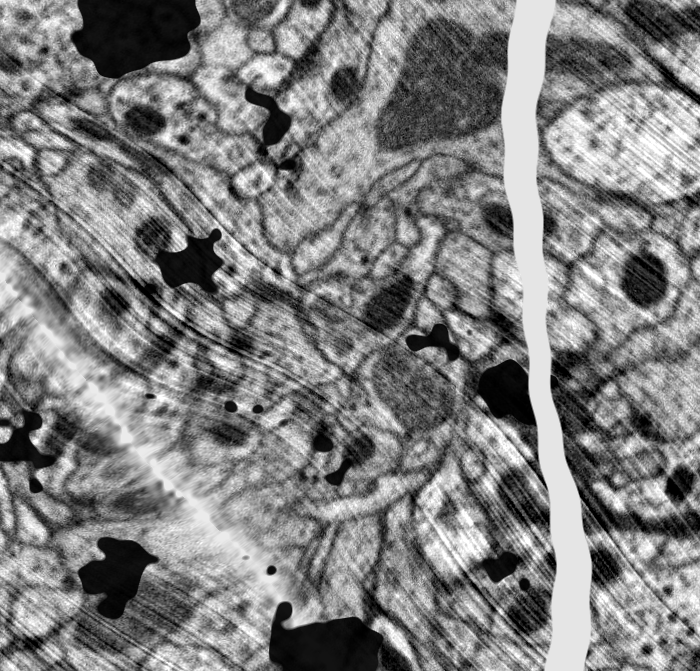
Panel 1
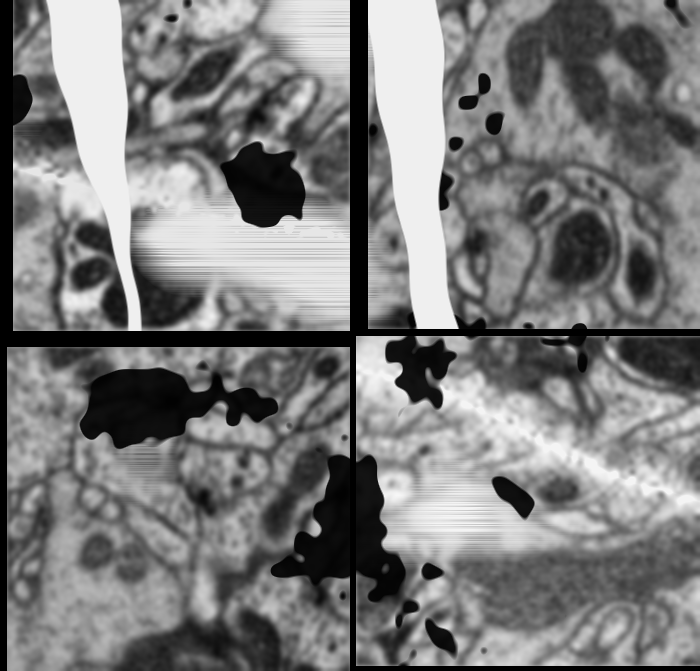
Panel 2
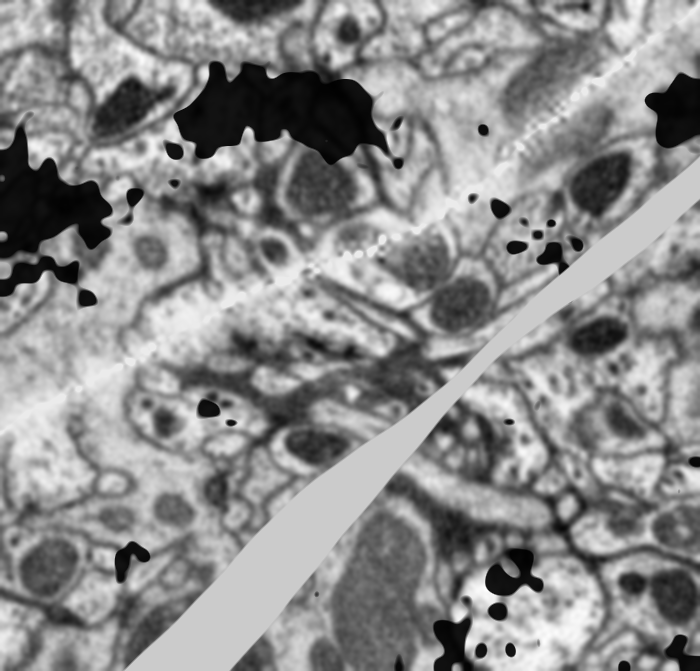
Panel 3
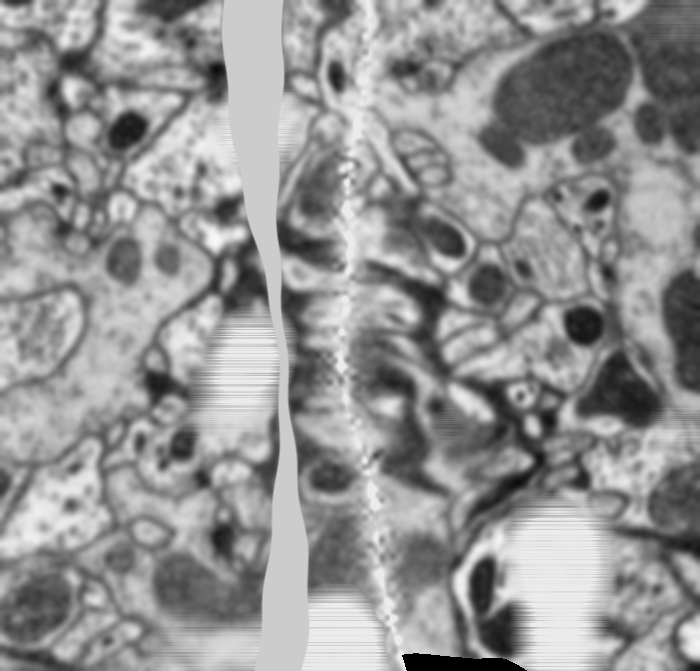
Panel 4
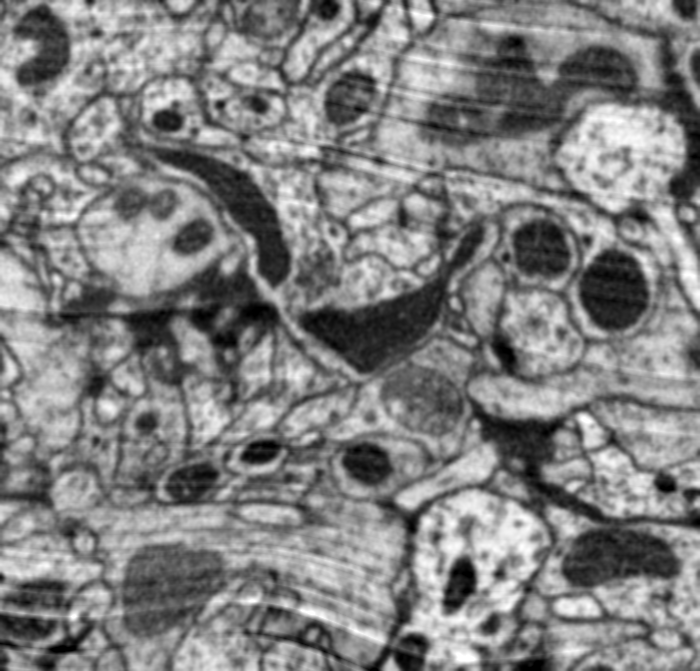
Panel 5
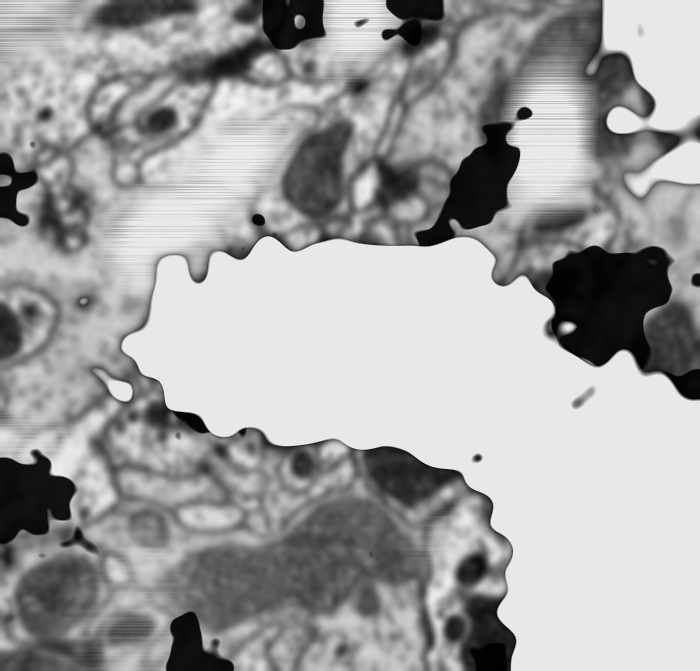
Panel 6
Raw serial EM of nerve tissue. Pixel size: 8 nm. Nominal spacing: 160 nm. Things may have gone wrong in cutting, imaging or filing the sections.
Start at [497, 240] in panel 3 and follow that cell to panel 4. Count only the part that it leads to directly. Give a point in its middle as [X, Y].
[549, 260]

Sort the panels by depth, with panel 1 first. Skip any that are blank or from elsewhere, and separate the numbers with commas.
1, 5, 2, 6, 4, 3

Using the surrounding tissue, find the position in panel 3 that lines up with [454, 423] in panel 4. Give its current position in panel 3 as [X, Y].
[398, 413]

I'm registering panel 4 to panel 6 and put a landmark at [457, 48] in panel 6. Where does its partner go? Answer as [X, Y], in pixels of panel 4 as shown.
[438, 68]

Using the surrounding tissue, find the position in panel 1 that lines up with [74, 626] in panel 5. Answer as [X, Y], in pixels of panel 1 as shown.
[38, 629]

